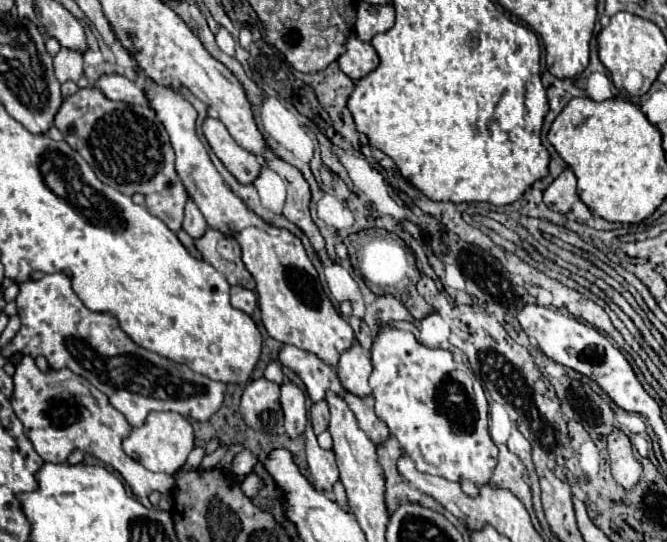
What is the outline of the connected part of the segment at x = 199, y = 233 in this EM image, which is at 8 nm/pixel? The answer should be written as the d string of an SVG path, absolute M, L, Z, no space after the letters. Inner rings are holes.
M188 198L188 202L186 202L186 216L184 216L184 230L194 238L194 240L198 240L198 238L202 238L204 236L204 230L206 230L206 220L204 220L204 216L200 214L200 210L196 210L196 204Z

